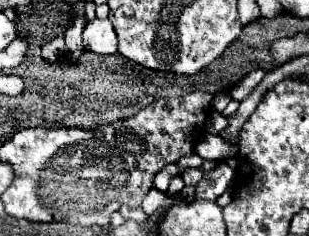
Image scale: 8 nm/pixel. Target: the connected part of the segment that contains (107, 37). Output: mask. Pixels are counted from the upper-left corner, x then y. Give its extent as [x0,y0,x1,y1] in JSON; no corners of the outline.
[84,19,118,55]

